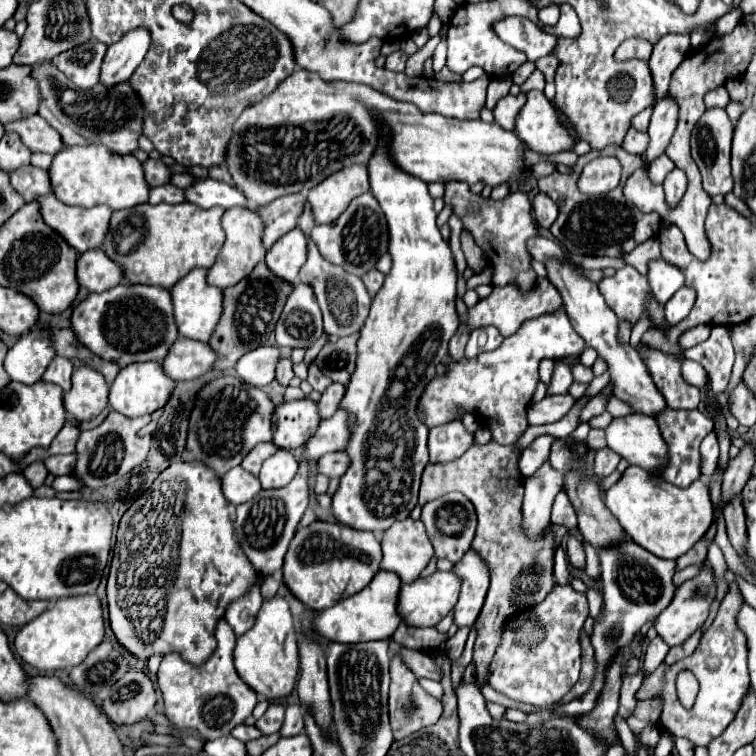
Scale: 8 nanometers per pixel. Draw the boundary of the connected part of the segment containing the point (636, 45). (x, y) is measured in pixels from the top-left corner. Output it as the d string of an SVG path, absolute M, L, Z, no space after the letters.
M626 39L616 51L616 59L626 61L630 57L640 57L640 59L648 61L650 59L650 45L640 39Z

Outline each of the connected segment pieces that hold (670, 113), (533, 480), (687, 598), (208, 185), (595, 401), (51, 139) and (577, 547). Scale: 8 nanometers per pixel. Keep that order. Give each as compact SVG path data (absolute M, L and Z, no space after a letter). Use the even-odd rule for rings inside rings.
M666 93L656 105L654 105L654 113L652 113L652 121L648 127L648 135L650 135L650 145L646 151L646 157L650 161L654 161L658 155L664 153L664 149L668 147L674 131L676 131L676 123L678 123L678 107L676 107L676 99L670 99L670 95Z
M546 461L532 477L526 479L526 493L524 493L524 531L530 539L536 539L542 535L550 521L550 509L552 501L562 489L563 476L552 469L550 461Z
M706 563L704 571L694 577L694 579L688 579L682 583L682 587L678 589L676 593L676 599L658 615L658 619L654 621L654 629L656 633L664 639L666 645L674 647L674 645L680 645L684 643L700 625L704 625L704 621L708 619L708 611L710 611L710 605L714 601L714 595L716 595L716 585L714 585L714 579L712 579L712 571L710 571L710 565Z
M210 177L198 179L196 185L186 189L186 201L198 205L200 209L210 209L214 205L218 205L222 209L250 207L248 199L244 199L244 195L240 195L240 191L236 191L236 187L210 179Z
M595 396L591 399L584 409L582 409L582 421L588 421L590 417L598 415L598 413L603 413L606 409L606 404L608 402L608 397Z
M32 115L16 123L10 123L6 125L6 131L16 131L22 137L24 145L30 147L32 151L56 155L64 147L60 133L56 133L54 127L50 127L46 119L42 119L40 115Z
M570 537L568 539L566 555L568 555L568 561L570 561L572 567L576 567L576 569L584 569L586 567L586 555L584 555L582 543L576 537Z

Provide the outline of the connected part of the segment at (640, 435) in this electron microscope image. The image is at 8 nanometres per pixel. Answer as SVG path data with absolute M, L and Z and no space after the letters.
M626 415L606 427L608 447L624 457L630 465L646 471L662 469L668 461L668 447L650 415Z

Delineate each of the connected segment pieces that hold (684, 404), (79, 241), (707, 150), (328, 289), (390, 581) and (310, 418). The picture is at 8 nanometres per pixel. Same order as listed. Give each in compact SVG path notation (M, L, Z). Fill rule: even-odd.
M640 349L640 357L650 369L652 381L656 383L656 389L660 395L664 395L668 407L672 409L696 409L702 393L700 389L684 383L680 375L680 359L672 355L664 355L654 349Z
M40 195L36 199L40 215L48 227L58 231L70 247L78 253L100 247L104 235L108 233L108 223L112 211L104 205L100 207L68 207L56 199L56 195Z
M708 109L702 119L696 123L692 131L692 159L696 161L702 179L704 179L704 189L708 195L726 195L732 191L732 173L730 173L730 147L732 147L732 131L734 125L728 119L724 109Z
M306 201L304 211L302 211L302 215L298 217L298 223L296 223L296 227L308 239L308 259L306 259L306 263L300 269L300 281L314 289L318 305L320 305L320 309L324 313L324 331L330 333L330 335L338 335L338 337L352 335L352 333L362 329L364 319L366 319L368 309L370 309L370 303L372 303L372 297L368 295L368 291L366 291L366 287L364 287L360 277L344 271L344 267L336 267L334 263L328 263L320 255L320 251L316 251L316 245L312 243L312 237L310 237L310 231L312 231L314 225L316 225L316 221L312 219L312 207Z
M380 571L368 587L364 587L360 593L352 595L350 599L342 599L340 603L324 609L314 621L314 631L326 639L336 643L360 643L360 641L376 641L376 639L390 639L396 627L400 625L400 615L396 611L400 591L400 579L388 571Z
M284 401L276 405L272 415L272 443L280 449L302 447L316 431L320 423L316 401Z

